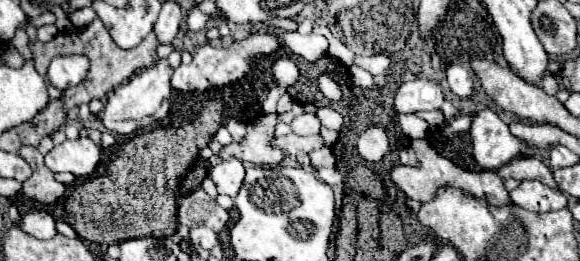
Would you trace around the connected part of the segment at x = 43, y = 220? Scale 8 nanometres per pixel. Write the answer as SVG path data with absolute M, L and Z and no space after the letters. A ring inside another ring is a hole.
M46 211L28 213L28 215L22 217L22 221L18 225L24 227L24 231L28 231L30 235L34 235L36 239L52 239L52 237L58 235L54 215L50 215Z

